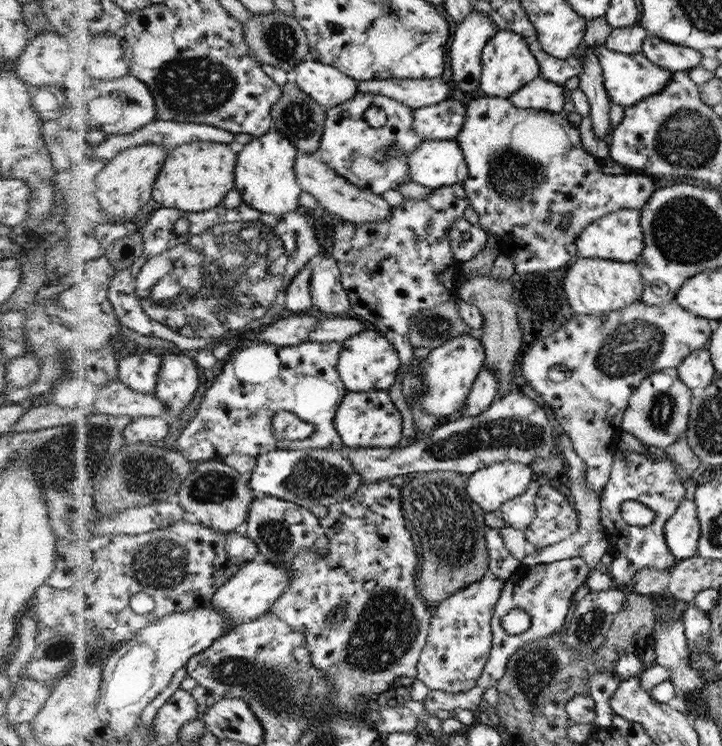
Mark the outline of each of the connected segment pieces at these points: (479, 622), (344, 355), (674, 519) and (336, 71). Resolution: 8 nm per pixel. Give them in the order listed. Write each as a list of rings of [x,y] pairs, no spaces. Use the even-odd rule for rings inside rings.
[[[491,570],[479,581],[440,602],[431,621],[430,636],[418,662],[417,678],[429,690],[464,693],[474,689],[491,656],[494,633],[491,630],[495,605],[503,594],[505,581]]]
[[[368,327],[346,339],[337,364],[339,378],[348,392],[387,391],[394,385],[399,374],[399,352],[395,343],[373,327]]]
[[[684,500],[666,524],[668,549],[678,561],[696,555],[700,540],[700,521],[694,500]]]
[[[314,58],[296,65],[294,81],[325,108],[332,108],[359,92],[359,82],[338,67]]]

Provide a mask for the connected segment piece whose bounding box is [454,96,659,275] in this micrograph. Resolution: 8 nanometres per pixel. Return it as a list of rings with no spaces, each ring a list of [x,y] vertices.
[[[485,96],[473,99],[466,103],[466,120],[464,120],[463,130],[456,136],[456,141],[464,153],[465,162],[468,166],[468,178],[464,180],[463,186],[466,188],[467,197],[471,200],[471,205],[479,216],[479,226],[486,230],[488,234],[494,233],[498,237],[498,246],[500,252],[510,255],[515,264],[515,272],[524,275],[530,272],[558,270],[562,266],[566,268],[576,259],[579,252],[578,238],[579,235],[591,225],[592,222],[598,221],[604,215],[616,212],[620,209],[642,209],[650,200],[652,193],[659,186],[651,176],[639,174],[638,172],[627,172],[621,175],[610,175],[602,173],[600,160],[586,152],[586,149],[580,144],[580,131],[578,126],[572,125],[572,136],[568,136],[568,128],[564,128],[564,124],[570,124],[568,120],[564,120],[560,113],[517,107],[509,99],[502,97]]]

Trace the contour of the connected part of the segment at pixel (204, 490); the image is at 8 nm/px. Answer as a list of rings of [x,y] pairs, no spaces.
[[[204,461],[195,466],[195,470],[182,483],[179,492],[181,509],[196,515],[199,522],[227,534],[235,533],[242,524],[247,524],[250,510],[258,496],[250,486],[251,474],[242,474],[236,468],[231,468],[224,461]]]

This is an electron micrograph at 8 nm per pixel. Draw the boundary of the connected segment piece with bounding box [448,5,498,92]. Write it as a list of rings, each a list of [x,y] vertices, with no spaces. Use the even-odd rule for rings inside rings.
[[[474,5],[471,8],[463,22],[455,25],[452,35],[452,70],[448,78],[458,92],[472,92],[479,88],[483,72],[483,48],[498,32],[496,23],[489,16],[481,14]]]

